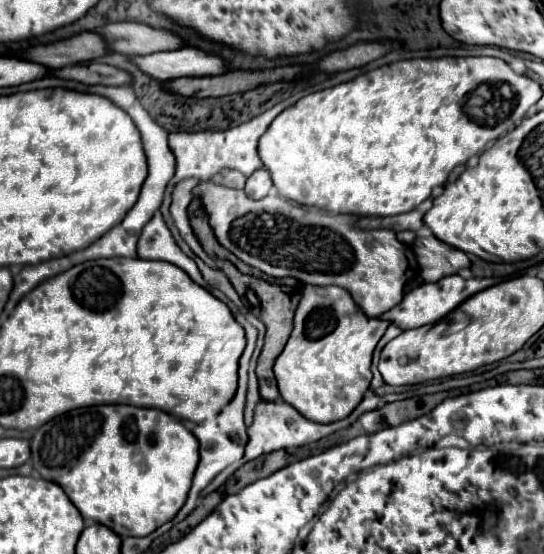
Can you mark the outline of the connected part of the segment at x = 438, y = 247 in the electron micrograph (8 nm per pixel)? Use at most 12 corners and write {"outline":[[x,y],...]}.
{"outline":[[436,236],[414,244],[424,282],[456,274],[470,260]]}

